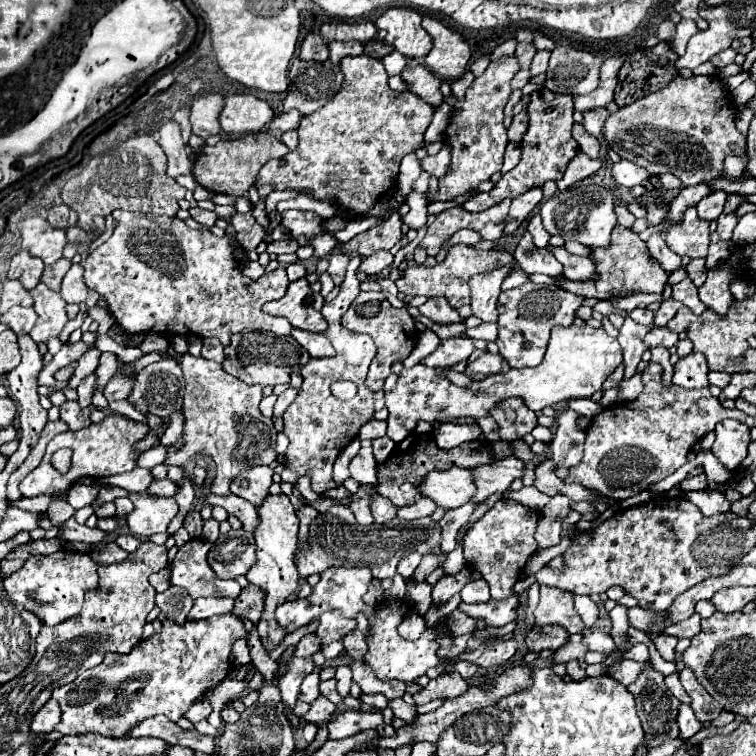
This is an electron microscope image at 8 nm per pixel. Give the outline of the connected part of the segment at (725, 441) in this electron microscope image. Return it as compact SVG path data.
M723 420L715 428L715 444L711 446L717 460L731 472L739 470L743 458L747 456L747 446L751 442L749 428L735 420Z

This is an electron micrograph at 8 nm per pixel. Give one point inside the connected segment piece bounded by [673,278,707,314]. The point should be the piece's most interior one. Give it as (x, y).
(686, 292)

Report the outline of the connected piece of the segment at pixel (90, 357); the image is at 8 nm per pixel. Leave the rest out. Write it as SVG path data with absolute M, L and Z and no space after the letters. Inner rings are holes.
M90 348L78 360L77 368L71 379L68 381L68 388L76 389L81 381L93 373L99 363L101 352L97 348Z

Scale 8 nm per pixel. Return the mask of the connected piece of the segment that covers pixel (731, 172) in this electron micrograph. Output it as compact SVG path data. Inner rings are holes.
M747 156L725 158L725 174L731 178L739 178L739 174L743 174L743 170L745 170L745 164L747 164Z

